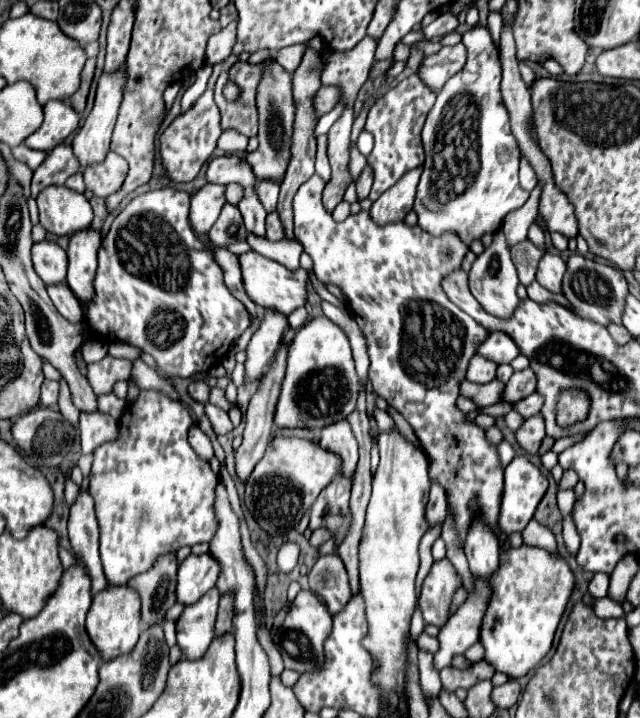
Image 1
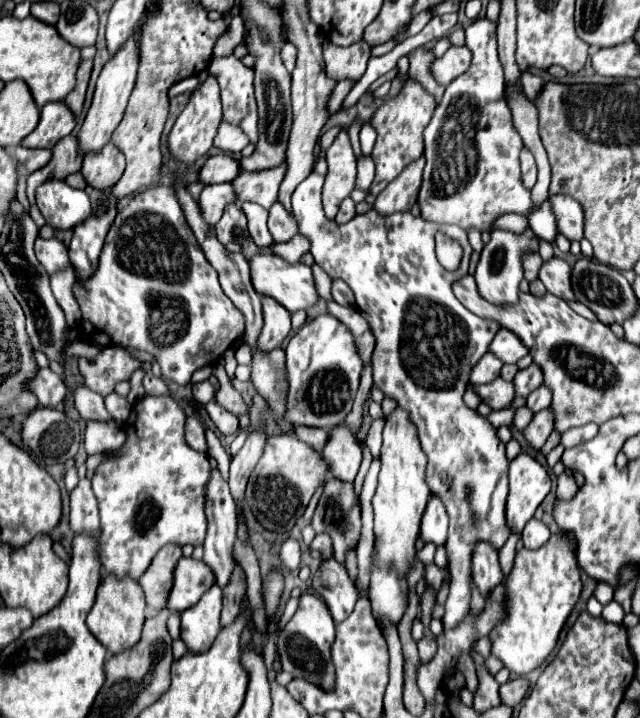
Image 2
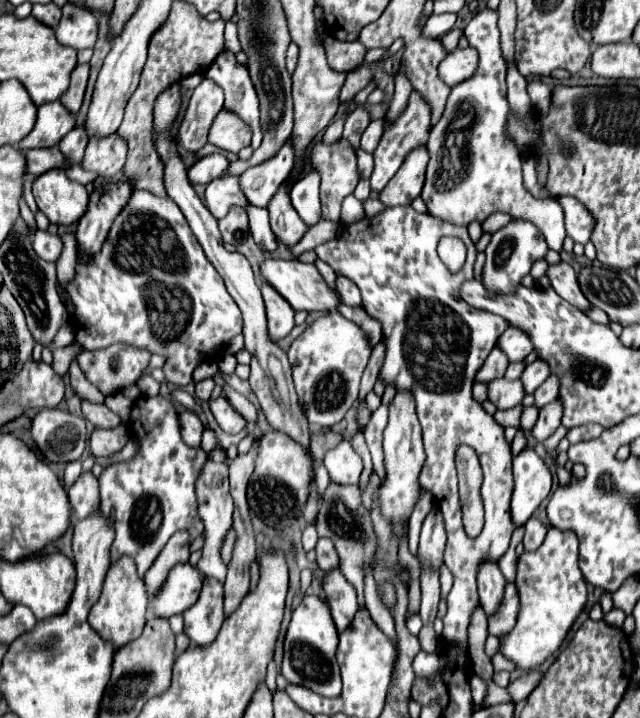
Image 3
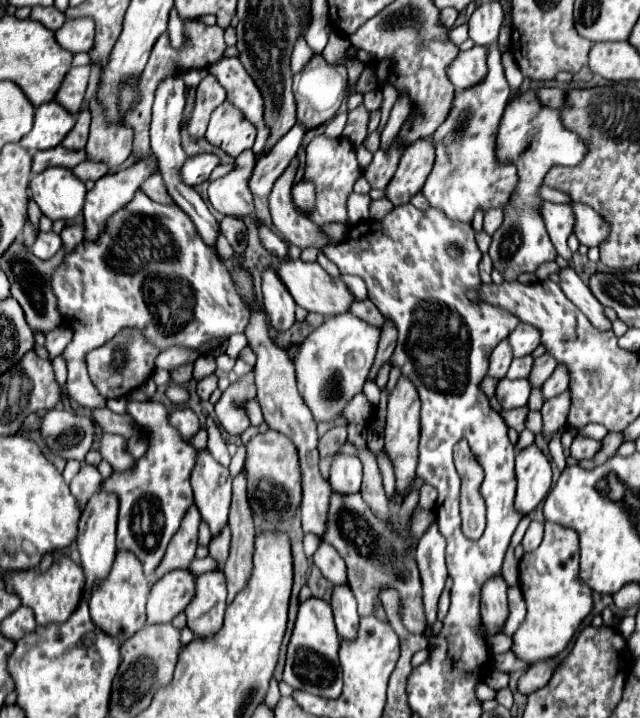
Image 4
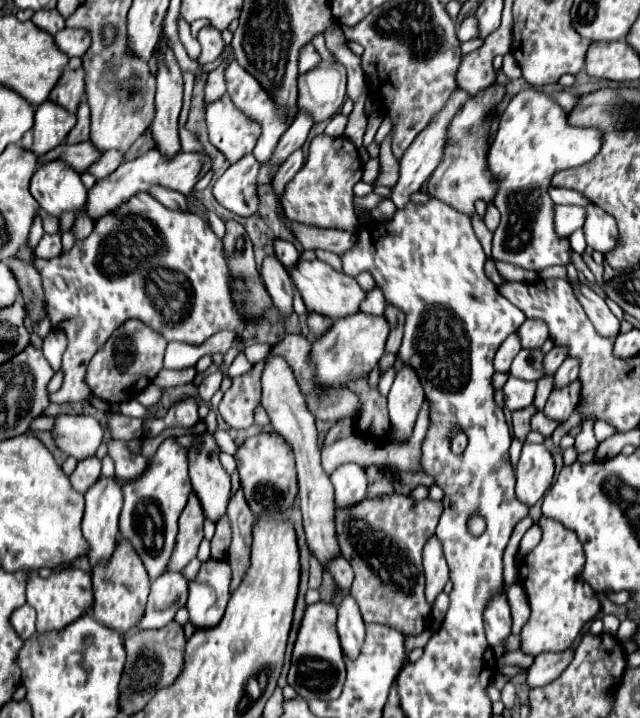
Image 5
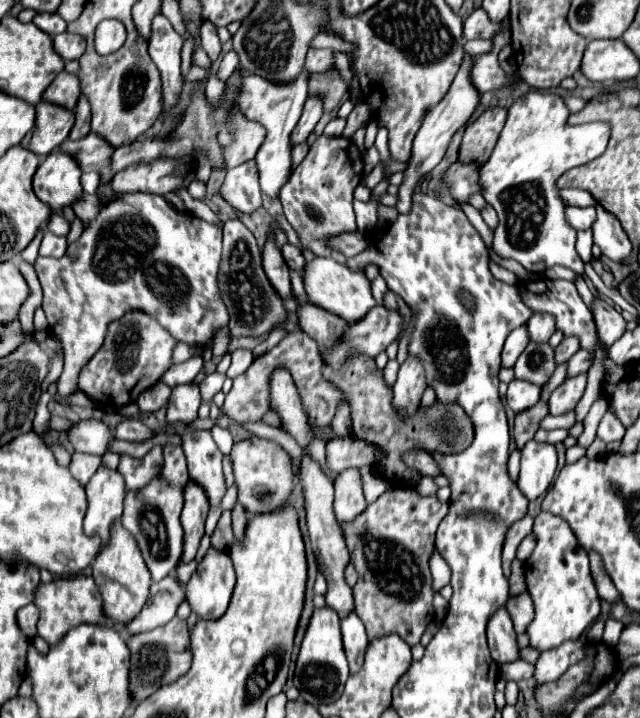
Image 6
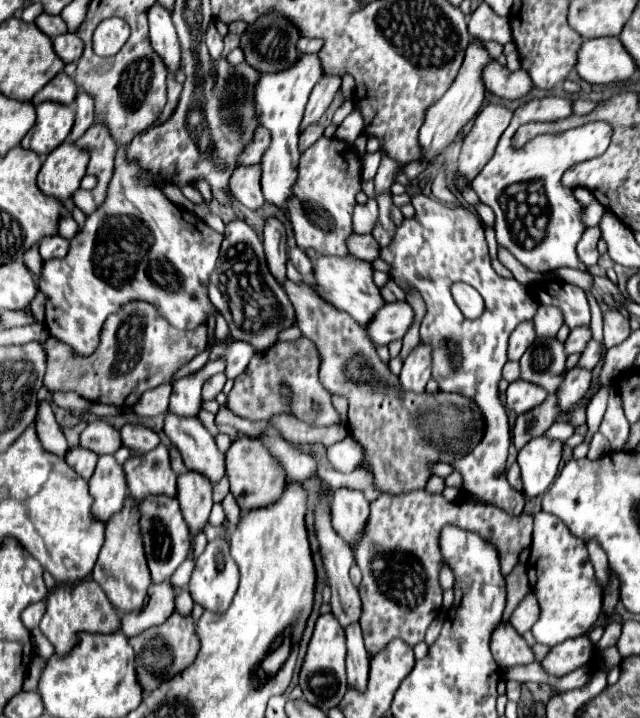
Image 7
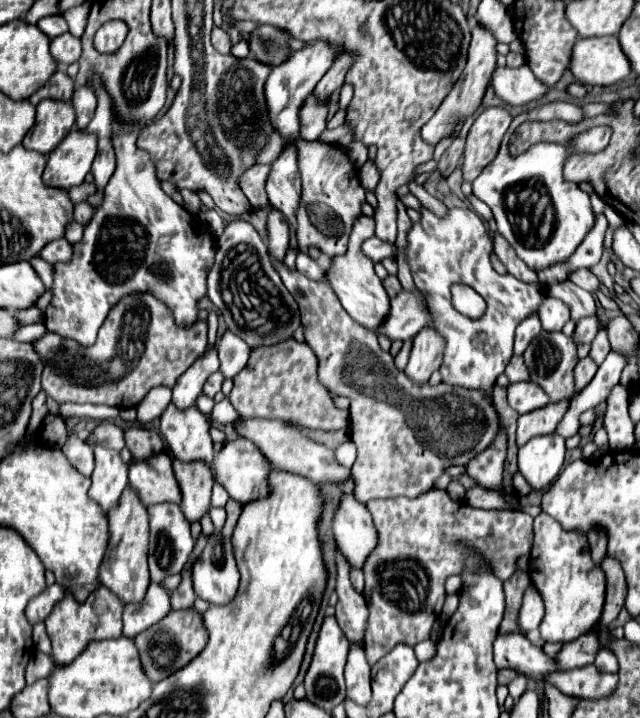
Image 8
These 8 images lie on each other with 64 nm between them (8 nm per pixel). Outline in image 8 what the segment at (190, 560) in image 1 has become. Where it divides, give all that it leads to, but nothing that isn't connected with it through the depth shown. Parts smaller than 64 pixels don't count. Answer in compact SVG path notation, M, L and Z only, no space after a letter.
M150 584L144 600L140 604L126 604L122 622L124 636L134 638L170 612L170 594L160 584Z

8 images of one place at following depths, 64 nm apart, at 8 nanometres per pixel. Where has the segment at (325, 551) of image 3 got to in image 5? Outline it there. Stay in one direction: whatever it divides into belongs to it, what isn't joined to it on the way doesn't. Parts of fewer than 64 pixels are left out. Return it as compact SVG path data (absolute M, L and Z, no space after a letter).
M336 558L336 560L330 564L328 572L332 574L334 582L336 582L344 592L348 592L348 588L352 586L352 580L354 580L354 572L352 572L350 562L348 562L346 558Z

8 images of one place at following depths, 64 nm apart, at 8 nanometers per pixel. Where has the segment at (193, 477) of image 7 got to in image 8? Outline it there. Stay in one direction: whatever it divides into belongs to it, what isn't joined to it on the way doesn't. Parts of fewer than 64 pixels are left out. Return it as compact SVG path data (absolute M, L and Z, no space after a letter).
M174 460L174 474L182 490L182 512L194 522L200 520L202 514L210 508L210 494L214 486L214 474L208 464L184 464L182 460Z

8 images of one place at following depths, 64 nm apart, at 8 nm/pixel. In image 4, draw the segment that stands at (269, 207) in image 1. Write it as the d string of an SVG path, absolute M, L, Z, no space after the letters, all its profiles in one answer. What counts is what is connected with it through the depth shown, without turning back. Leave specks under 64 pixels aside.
M296 122L288 130L288 134L284 134L278 140L278 144L274 144L274 148L258 160L254 174L250 178L250 190L254 196L268 196L270 194L274 180L280 176L280 172L284 172L284 168L288 166L292 156L296 156L304 134L306 134L306 128Z

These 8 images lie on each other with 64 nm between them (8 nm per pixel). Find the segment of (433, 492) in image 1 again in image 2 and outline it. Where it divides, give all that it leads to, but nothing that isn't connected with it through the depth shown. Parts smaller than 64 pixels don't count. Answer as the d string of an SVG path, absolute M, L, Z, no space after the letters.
M432 496L422 516L420 538L424 540L424 544L432 542L434 546L442 546L446 542L446 530L448 530L448 516L444 504L438 496Z

